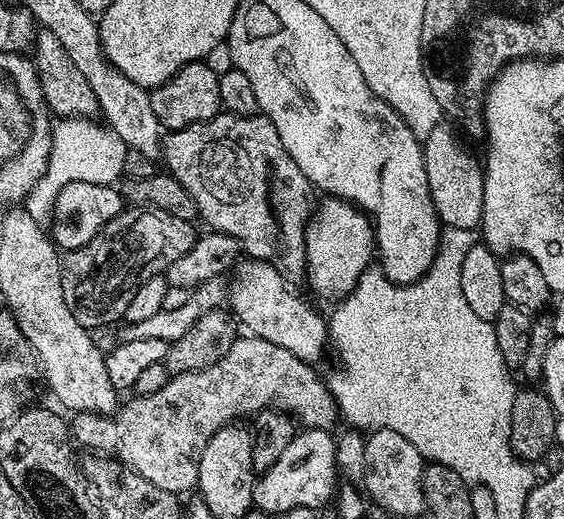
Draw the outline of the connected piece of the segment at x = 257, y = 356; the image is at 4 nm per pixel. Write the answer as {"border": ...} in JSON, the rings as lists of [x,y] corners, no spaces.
{"border":[[[257,337],[245,338],[235,338],[232,349],[228,349],[228,353],[220,357],[220,361],[199,371],[185,371],[175,375],[156,393],[135,394],[113,412],[110,418],[114,419],[104,423],[104,439],[118,450],[117,458],[127,468],[137,471],[165,491],[193,492],[198,485],[198,462],[204,453],[204,445],[208,445],[208,441],[221,427],[229,427],[235,421],[242,421],[245,415],[254,417],[259,411],[269,409],[293,417],[303,428],[312,431],[335,430],[334,426],[340,423],[340,412],[327,380],[321,379],[310,368],[313,366],[307,360],[288,353],[288,349]]]}

